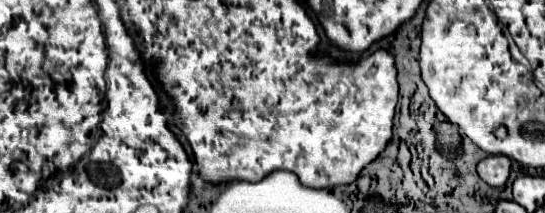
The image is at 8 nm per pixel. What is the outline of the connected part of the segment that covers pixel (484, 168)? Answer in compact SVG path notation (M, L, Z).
M487 155L477 165L479 177L491 187L505 185L505 181L509 179L509 171L511 171L511 161L505 155Z

